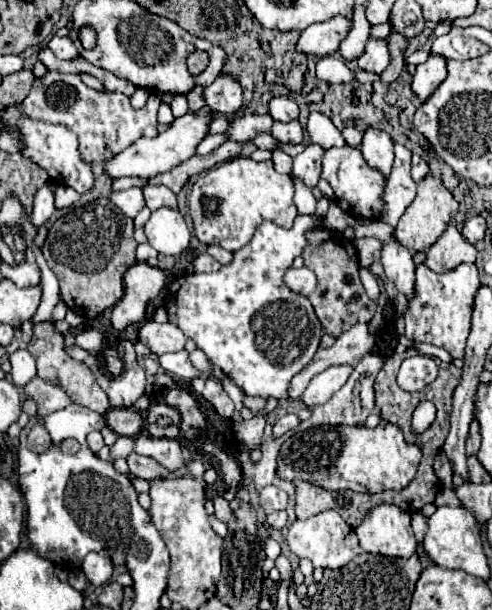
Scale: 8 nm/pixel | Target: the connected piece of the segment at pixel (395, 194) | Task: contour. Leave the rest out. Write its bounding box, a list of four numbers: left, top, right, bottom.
[381,144,417,226]

